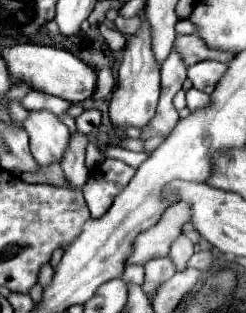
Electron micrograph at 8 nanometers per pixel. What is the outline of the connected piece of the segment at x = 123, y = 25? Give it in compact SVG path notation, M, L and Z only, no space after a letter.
M134 16L134 18L116 18L116 28L124 34L124 36L134 36L140 32L142 28L142 18L140 16Z

